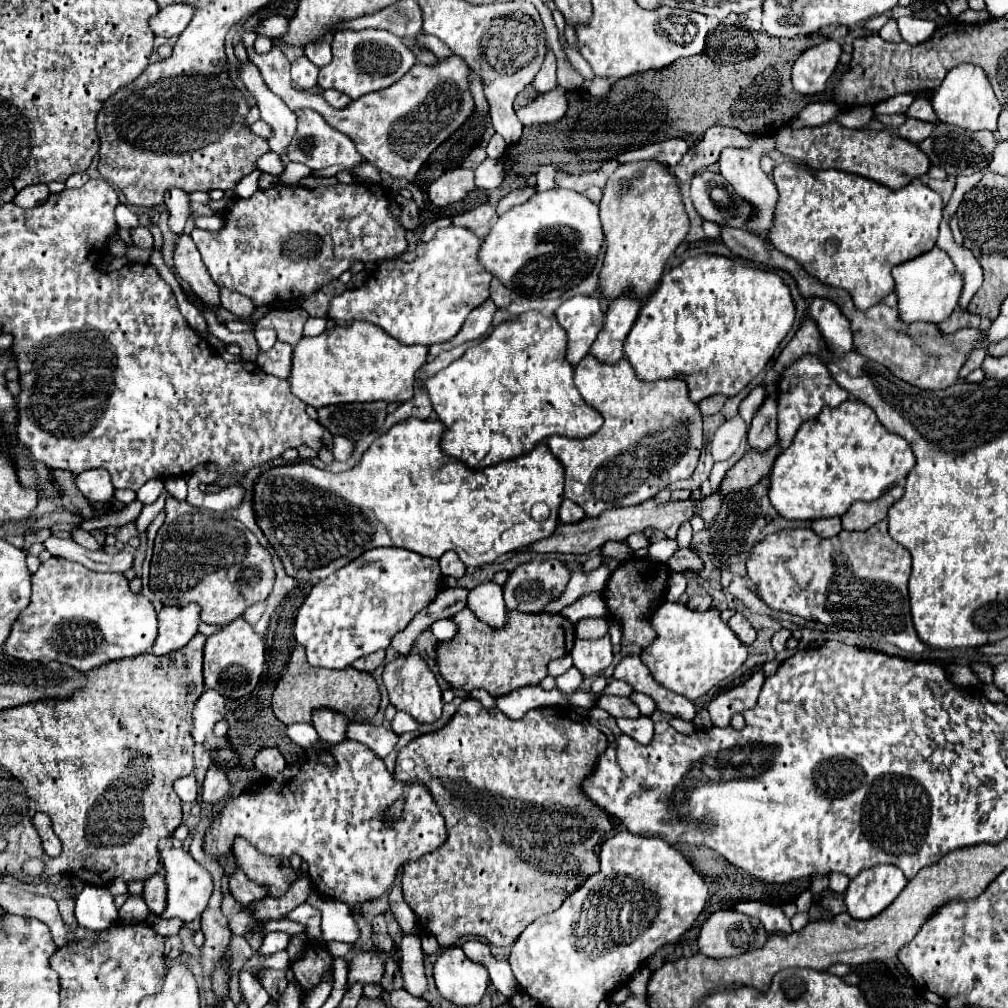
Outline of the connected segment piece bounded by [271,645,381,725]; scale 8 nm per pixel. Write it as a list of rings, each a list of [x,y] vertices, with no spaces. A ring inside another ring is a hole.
[[[295,645],[291,655],[295,655],[293,669],[285,671],[285,675],[277,681],[277,687],[271,699],[273,713],[281,723],[285,725],[291,725],[295,721],[311,723],[313,711],[317,709],[337,711],[355,723],[363,723],[375,717],[381,697],[379,697],[377,683],[369,673],[361,673],[353,667],[347,667],[343,671],[327,671],[327,669],[311,667],[303,655],[303,647],[299,645]]]

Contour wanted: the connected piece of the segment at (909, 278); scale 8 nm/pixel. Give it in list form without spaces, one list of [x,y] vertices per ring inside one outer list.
[[[933,247],[931,251],[905,261],[901,265],[893,267],[893,279],[895,279],[895,293],[897,293],[897,309],[899,319],[903,323],[915,323],[915,321],[927,321],[927,323],[941,323],[951,315],[959,301],[961,291],[961,277],[953,267],[953,261],[945,251],[939,247]]]

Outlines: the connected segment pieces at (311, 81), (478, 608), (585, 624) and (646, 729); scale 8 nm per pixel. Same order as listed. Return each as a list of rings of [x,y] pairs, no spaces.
[[[305,55],[297,57],[291,63],[291,77],[301,89],[315,87],[317,85],[317,73],[319,73],[319,67],[315,67],[315,63],[311,63]]]
[[[493,581],[481,583],[481,587],[477,585],[475,589],[471,589],[467,605],[471,607],[471,611],[475,611],[479,619],[483,619],[483,623],[491,627],[501,627],[505,623],[503,591],[501,591],[501,585]]]
[[[591,617],[581,619],[581,623],[575,625],[575,627],[577,627],[577,637],[579,639],[601,639],[609,631],[607,619],[591,619]]]
[[[641,715],[637,719],[617,719],[617,725],[625,735],[633,737],[643,745],[647,745],[653,737],[653,721],[649,717]]]

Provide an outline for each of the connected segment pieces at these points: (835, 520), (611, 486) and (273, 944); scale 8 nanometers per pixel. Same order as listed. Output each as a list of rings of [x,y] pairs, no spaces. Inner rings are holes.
[[[831,517],[831,519],[819,519],[819,521],[813,521],[811,529],[821,535],[821,537],[835,537],[839,535],[839,531],[843,529],[841,527],[841,519],[839,517]]]
[[[587,355],[575,367],[575,385],[579,393],[583,395],[585,403],[601,413],[603,427],[599,429],[599,433],[581,441],[555,435],[547,439],[547,447],[561,461],[565,469],[565,497],[575,501],[579,507],[583,507],[587,517],[597,517],[611,507],[639,505],[655,497],[663,487],[671,485],[673,481],[687,479],[695,471],[701,445],[703,445],[701,413],[697,405],[691,403],[687,385],[681,379],[669,379],[669,381],[663,379],[655,383],[643,383],[635,379],[635,373],[631,371],[631,365],[625,359],[613,365],[605,365],[605,363],[599,363],[593,355]],[[573,481],[579,481],[585,485],[583,495],[579,497],[571,495]]]
[[[275,931],[275,933],[269,933],[265,939],[263,939],[263,945],[259,949],[261,955],[273,955],[273,953],[279,953],[287,949],[287,939],[289,935],[283,933],[283,931]]]

